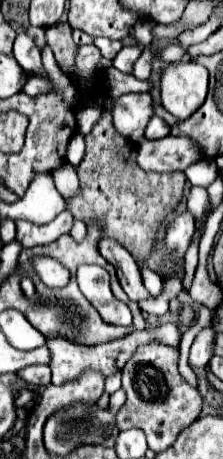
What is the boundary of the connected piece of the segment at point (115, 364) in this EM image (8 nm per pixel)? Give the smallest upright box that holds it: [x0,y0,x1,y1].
[46,323,180,385]

